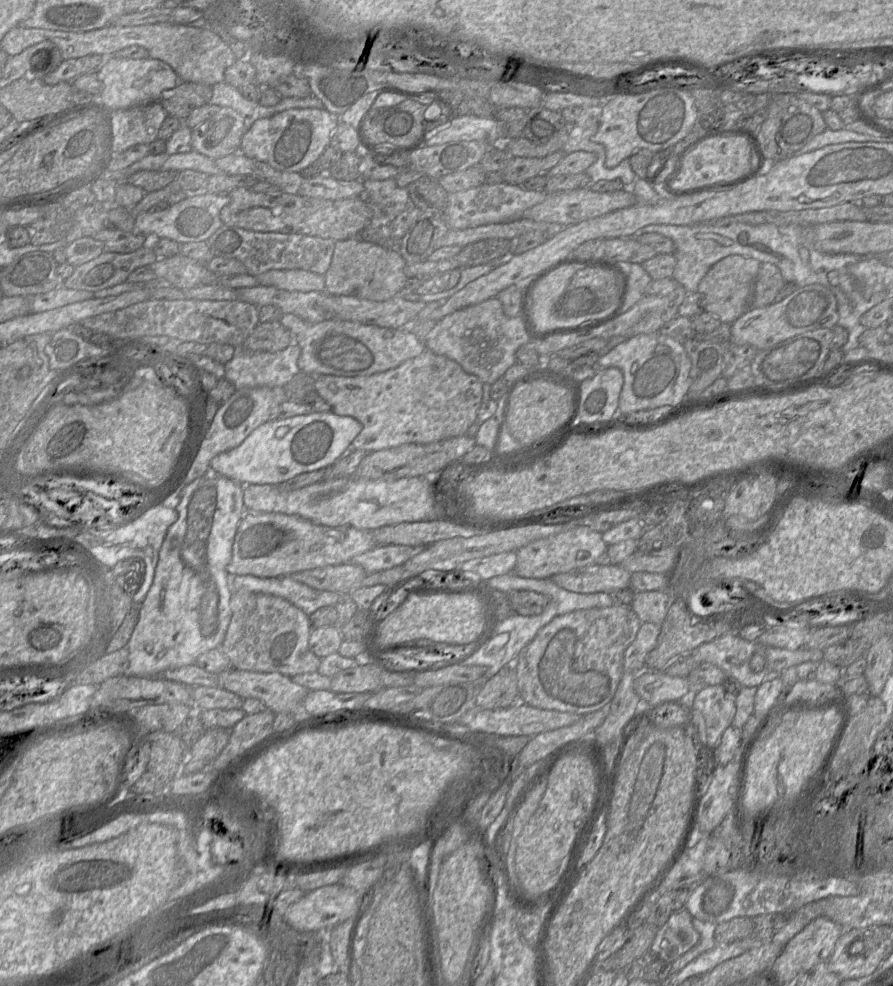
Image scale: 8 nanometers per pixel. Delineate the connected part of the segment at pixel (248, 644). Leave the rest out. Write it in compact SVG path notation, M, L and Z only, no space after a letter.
M239 590L230 600L231 621L220 645L229 658L231 668L273 673L288 677L317 671L321 658L308 648L311 627L309 618L289 601L258 592Z

